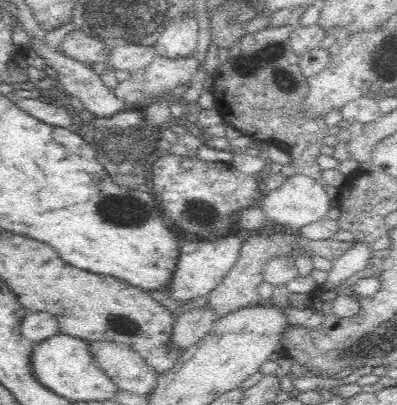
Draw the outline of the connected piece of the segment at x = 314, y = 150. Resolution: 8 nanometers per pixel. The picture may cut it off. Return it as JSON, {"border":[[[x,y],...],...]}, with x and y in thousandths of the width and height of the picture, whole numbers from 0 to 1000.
{"border":[[[736,64],[690,69],[657,69],[635,84],[617,84],[607,101],[597,101],[574,121],[574,143],[554,156],[534,190],[534,217],[542,237],[539,267],[562,289],[567,304],[584,306],[612,336],[630,336],[642,351],[670,351],[728,378],[733,407],[718,407],[708,417],[713,440],[733,432],[773,432],[793,442],[806,457],[816,457],[819,474],[841,506],[854,489],[859,467],[821,457],[811,442],[811,420],[801,407],[801,388],[809,385],[809,363],[819,360],[816,346],[836,319],[816,301],[814,286],[768,291],[763,286],[763,249],[773,240],[776,200],[758,183],[753,165],[756,138],[733,121],[730,91]]]}

